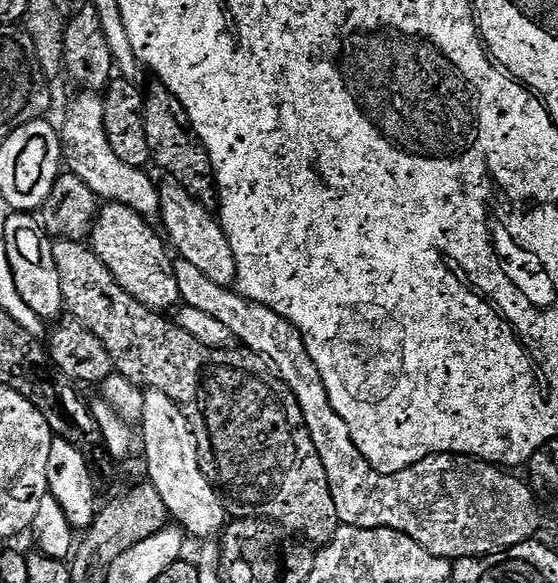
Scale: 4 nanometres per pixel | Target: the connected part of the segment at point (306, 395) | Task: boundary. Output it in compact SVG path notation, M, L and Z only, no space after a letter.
M174 261L174 278L185 304L220 319L220 323L224 323L224 327L232 331L235 342L266 358L270 368L292 391L292 395L296 395L296 403L300 403L308 433L320 455L320 463L324 463L324 475L328 475L332 503L336 503L336 515L341 524L355 525L361 529L395 529L416 539L416 543L420 543L420 547L424 547L432 555L447 559L485 557L488 553L500 553L503 549L522 545L535 536L534 532L542 525L542 513L538 510L539 498L525 480L517 481L510 474L513 472L491 465L489 461L479 461L476 457L463 457L457 453L437 453L434 457L421 461L416 468L392 474L377 473L364 459L364 455L360 455L356 443L352 443L348 423L344 423L344 419L336 415L328 399L324 379L316 363L312 363L312 357L308 355L302 333L291 321L276 315L276 311L260 303L245 301L229 288L212 283L208 275L202 274L187 261Z

